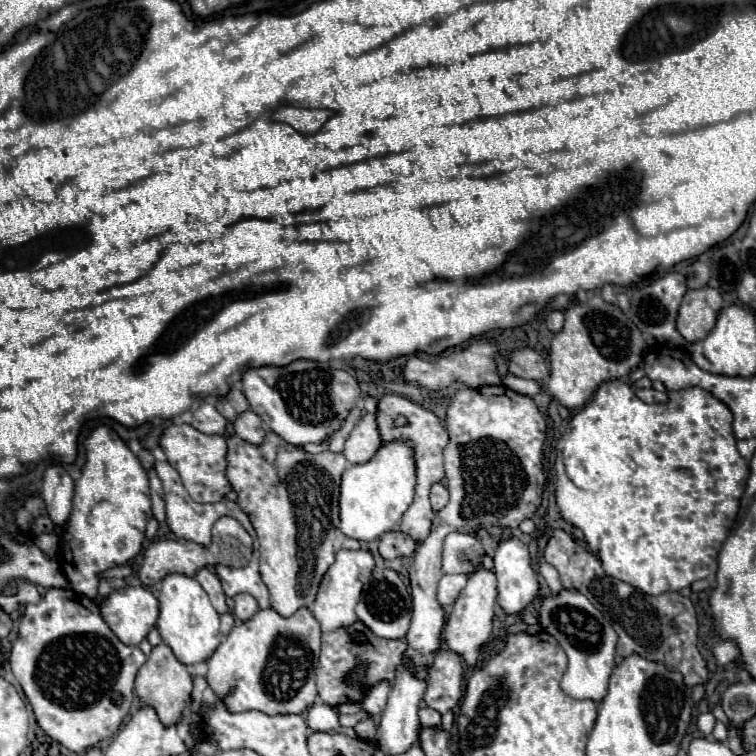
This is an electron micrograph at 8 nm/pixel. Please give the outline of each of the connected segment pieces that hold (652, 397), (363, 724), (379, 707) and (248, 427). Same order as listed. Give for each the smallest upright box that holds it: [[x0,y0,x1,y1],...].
[[634,389,666,403],[354,715,376,741],[362,681,390,715],[232,411,268,445]]

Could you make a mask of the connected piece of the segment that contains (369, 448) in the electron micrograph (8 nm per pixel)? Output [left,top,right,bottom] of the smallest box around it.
[342,413,382,463]

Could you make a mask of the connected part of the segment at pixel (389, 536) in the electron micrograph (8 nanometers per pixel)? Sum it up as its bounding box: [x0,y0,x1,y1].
[380,531,418,559]

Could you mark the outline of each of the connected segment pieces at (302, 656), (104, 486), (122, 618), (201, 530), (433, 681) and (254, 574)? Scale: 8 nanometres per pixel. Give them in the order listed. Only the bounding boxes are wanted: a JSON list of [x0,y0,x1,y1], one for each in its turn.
[[208,607,320,715],[60,427,152,599],[98,587,158,645],[156,461,256,547],[422,649,462,713],[214,551,270,607]]

